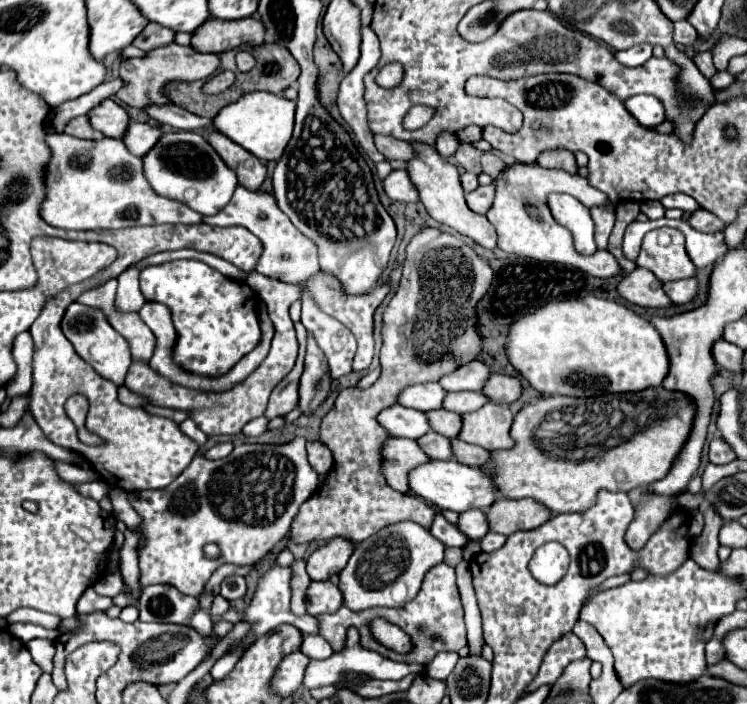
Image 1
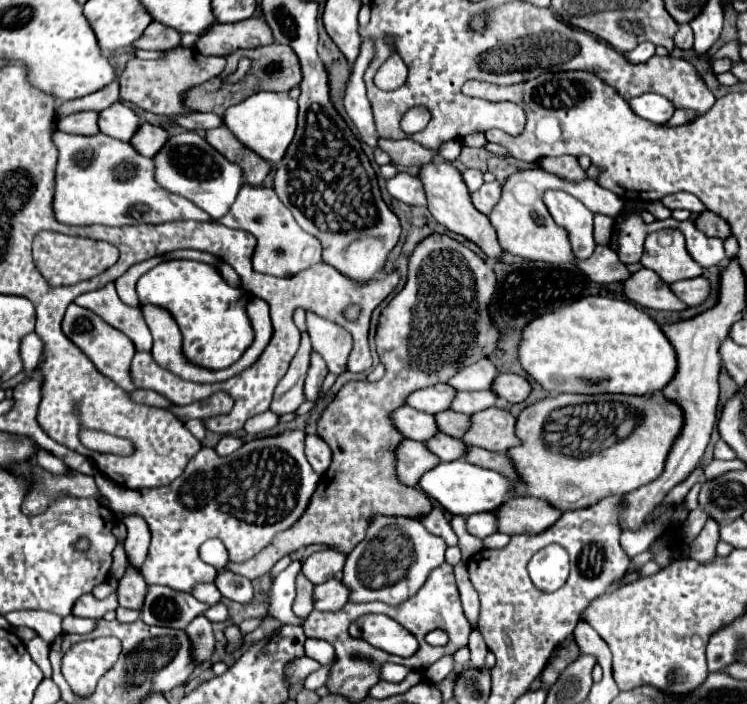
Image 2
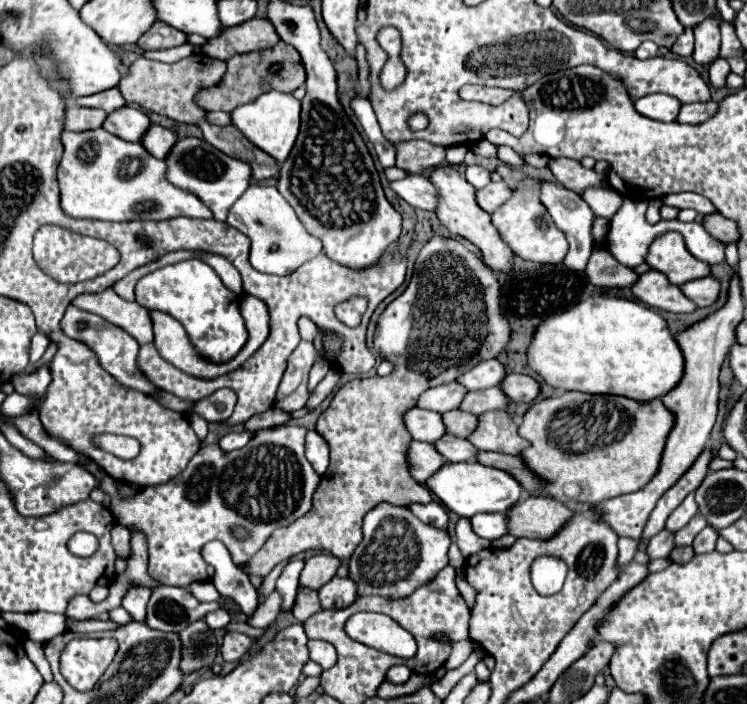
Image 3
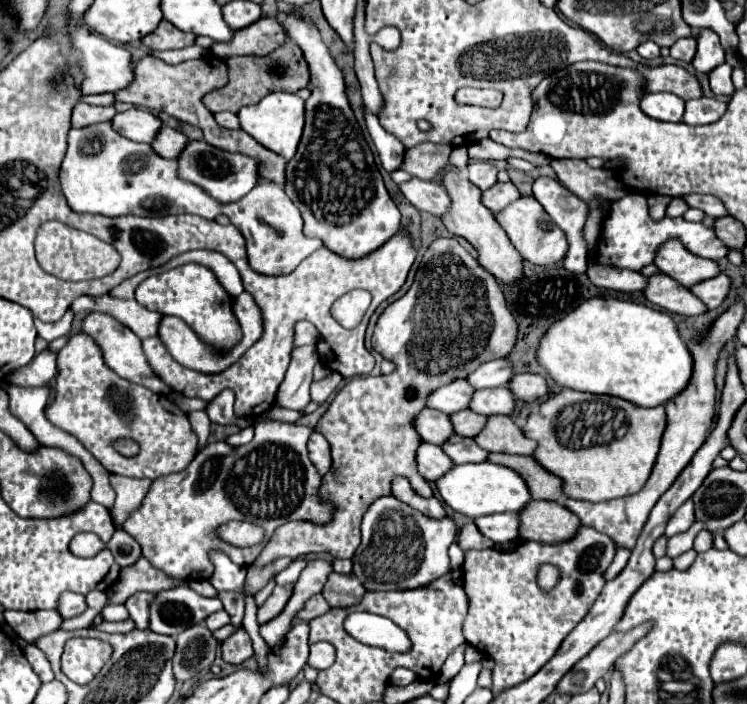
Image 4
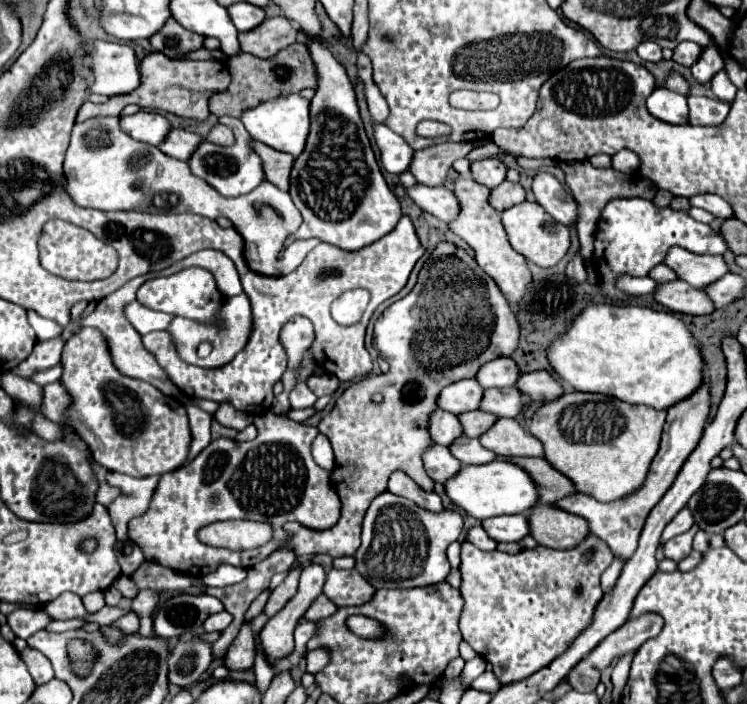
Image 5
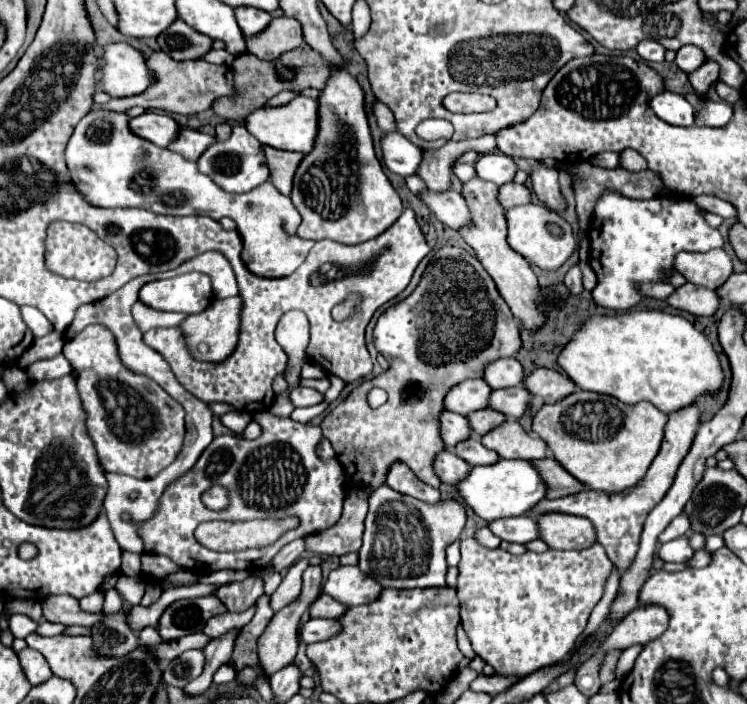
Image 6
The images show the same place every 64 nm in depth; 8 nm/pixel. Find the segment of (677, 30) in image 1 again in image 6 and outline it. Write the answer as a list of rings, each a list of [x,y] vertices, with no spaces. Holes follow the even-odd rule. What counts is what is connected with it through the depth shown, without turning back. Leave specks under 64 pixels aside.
[[[686,44],[682,46],[678,52],[676,52],[676,64],[680,66],[680,70],[684,70],[686,74],[690,74],[692,70],[700,68],[704,64],[706,56],[704,52],[698,48],[698,46],[692,46],[692,44]]]

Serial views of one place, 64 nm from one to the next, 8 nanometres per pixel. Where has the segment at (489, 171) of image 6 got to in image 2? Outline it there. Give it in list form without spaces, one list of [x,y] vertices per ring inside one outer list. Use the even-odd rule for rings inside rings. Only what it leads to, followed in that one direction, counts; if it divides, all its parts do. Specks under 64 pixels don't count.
[[[466,170],[462,174],[462,178],[464,178],[470,192],[474,192],[474,190],[478,190],[482,186],[482,172],[478,172],[478,170]]]

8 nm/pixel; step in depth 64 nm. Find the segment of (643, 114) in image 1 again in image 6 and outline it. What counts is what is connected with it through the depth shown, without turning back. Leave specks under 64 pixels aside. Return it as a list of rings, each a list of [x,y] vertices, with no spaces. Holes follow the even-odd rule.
[[[664,90],[650,100],[650,108],[660,120],[672,126],[692,126],[694,124],[694,110],[682,94]]]

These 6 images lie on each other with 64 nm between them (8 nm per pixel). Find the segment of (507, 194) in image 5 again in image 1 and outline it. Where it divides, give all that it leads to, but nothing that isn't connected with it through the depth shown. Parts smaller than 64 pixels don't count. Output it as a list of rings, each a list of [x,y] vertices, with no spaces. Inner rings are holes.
[[[494,184],[478,186],[474,192],[466,194],[466,202],[476,214],[486,214],[494,202]]]

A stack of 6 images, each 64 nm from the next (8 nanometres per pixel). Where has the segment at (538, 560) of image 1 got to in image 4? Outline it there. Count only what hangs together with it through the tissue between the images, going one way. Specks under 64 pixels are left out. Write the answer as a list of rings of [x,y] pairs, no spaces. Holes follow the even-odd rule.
[[[544,564],[544,566],[540,566],[540,570],[538,570],[536,582],[538,582],[538,586],[540,586],[544,592],[554,590],[556,582],[560,582],[560,572],[558,572],[554,566]]]

